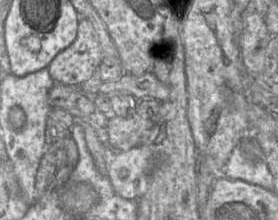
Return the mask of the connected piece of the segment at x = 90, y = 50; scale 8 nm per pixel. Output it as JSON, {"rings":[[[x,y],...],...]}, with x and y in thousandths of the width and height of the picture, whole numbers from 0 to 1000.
{"rings":[[[284,77],[270,182],[191,264],[169,314],[198,377],[284,395],[349,323],[371,255],[327,105]]]}

